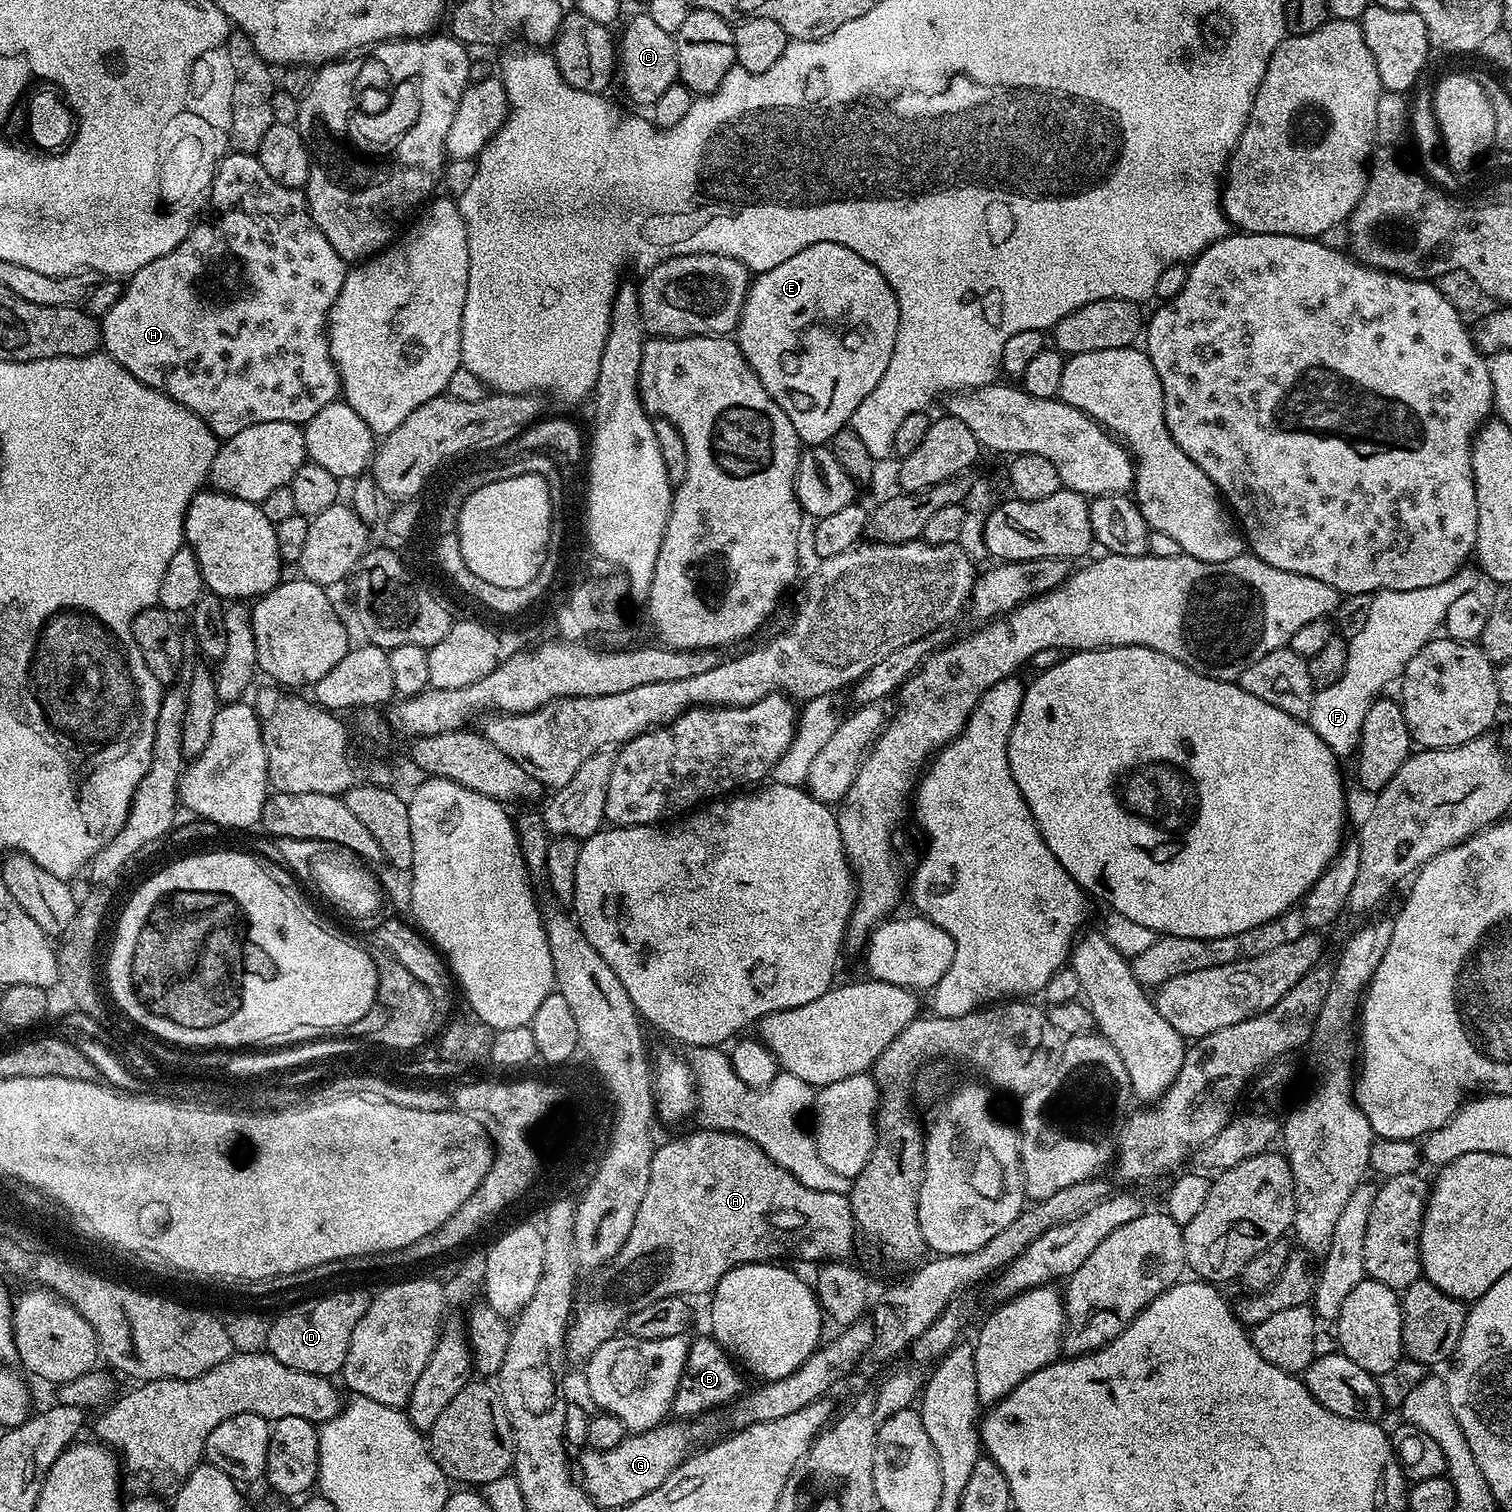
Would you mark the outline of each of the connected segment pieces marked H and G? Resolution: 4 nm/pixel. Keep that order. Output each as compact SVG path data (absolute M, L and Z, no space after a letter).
M232 150L221 156L216 166L207 215L193 224L187 238L173 252L162 254L162 258L142 266L142 270L127 277L118 302L114 302L114 306L106 310L100 320L102 348L114 358L114 362L134 374L134 378L154 390L165 392L172 400L177 400L198 414L198 418L202 418L202 422L206 422L206 426L218 438L233 436L238 434L238 430L246 430L246 426L254 426L258 422L290 422L303 426L310 418L314 418L314 414L318 414L318 410L322 410L322 406L331 404L341 395L340 375L336 373L336 363L332 361L328 349L326 325L328 311L338 298L338 290L342 290L345 271L346 261L334 250L334 246L330 246L326 234L318 230L314 218L308 212L305 193L301 189L287 188L274 182L274 178L262 170L255 155Z
M680 1418L674 1421L676 1422L674 1424L665 1422L656 1428L651 1428L648 1432L625 1435L621 1444L605 1452L600 1452L596 1448L581 1451L579 1453L579 1456L581 1455L580 1468L578 1464L579 1483L587 1492L588 1497L602 1510L608 1510L608 1508L622 1510L630 1502L638 1502L638 1498L650 1494L650 1490L658 1490L658 1486L662 1486L662 1482L666 1482L666 1478L670 1478L670 1474L674 1474L674 1470L678 1470L678 1466L682 1466L682 1462L693 1455L694 1447L692 1448L692 1444L699 1445L701 1443L699 1440L708 1432L706 1421L707 1419L702 1418L697 1422L689 1422L687 1419Z

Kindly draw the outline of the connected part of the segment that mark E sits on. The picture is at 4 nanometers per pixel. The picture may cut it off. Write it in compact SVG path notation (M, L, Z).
M814 242L774 270L759 273L748 285L748 297L734 333L746 362L750 362L770 398L790 418L790 426L804 446L827 445L838 430L849 427L862 398L882 382L897 338L898 298L894 298L890 282L882 278L878 266L870 266L862 254L854 254L838 242Z

